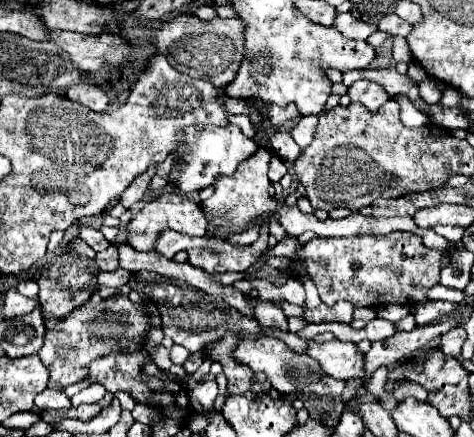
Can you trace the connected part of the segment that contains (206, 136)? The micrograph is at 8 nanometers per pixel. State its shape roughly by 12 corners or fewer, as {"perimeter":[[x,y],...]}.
{"perimeter":[[233,125],[185,129],[169,183],[185,195],[259,147]]}

